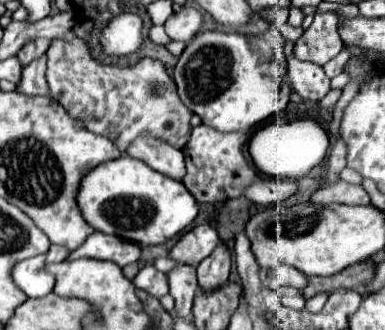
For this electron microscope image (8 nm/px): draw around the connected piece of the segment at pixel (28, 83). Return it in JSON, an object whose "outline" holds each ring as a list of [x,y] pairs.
{"outline":[[[45,58],[35,60],[35,64],[29,64],[27,68],[23,68],[23,76],[21,76],[21,82],[17,84],[17,92],[25,96],[51,98],[51,92],[45,80]]]}

